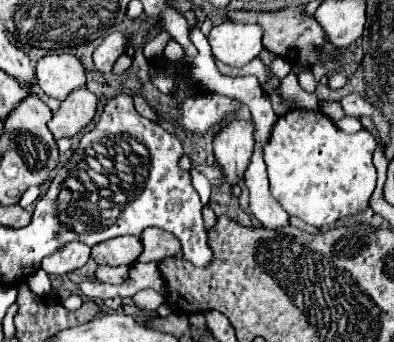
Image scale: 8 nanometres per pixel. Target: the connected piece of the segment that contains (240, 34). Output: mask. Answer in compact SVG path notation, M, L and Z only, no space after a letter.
M229 20L211 28L207 38L219 62L233 68L241 68L261 54L261 36L263 30L259 26Z

